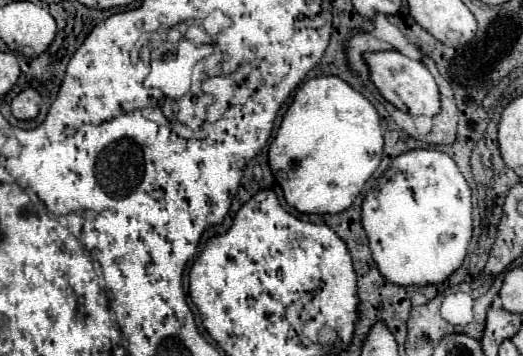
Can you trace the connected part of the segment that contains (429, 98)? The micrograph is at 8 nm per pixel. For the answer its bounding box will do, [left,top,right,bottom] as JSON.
[365,50,441,116]

